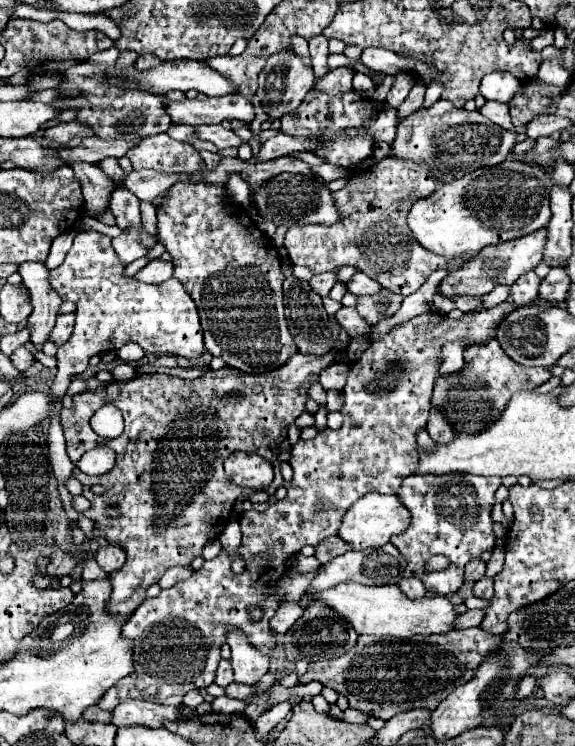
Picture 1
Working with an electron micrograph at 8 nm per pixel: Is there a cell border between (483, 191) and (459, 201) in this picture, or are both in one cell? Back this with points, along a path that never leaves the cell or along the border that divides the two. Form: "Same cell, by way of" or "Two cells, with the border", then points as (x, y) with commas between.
Same cell, by way of (474, 202)

